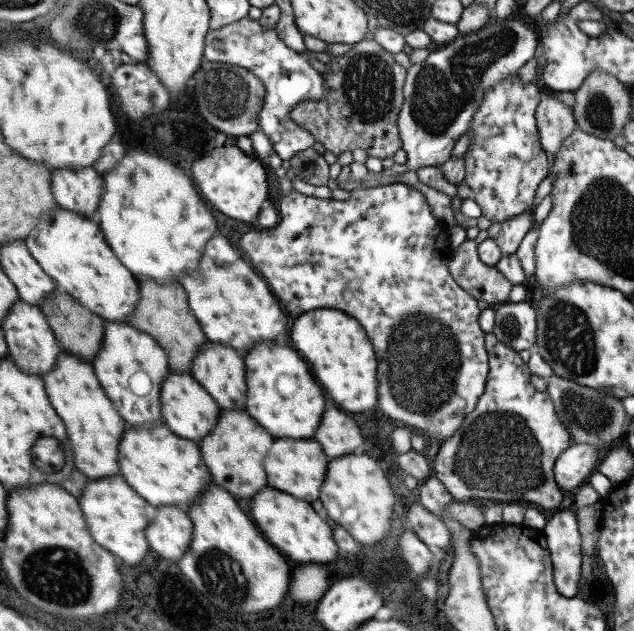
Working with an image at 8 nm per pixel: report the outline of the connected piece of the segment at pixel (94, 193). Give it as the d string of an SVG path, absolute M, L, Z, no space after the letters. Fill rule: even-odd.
M92 166L54 168L52 186L60 207L97 220L104 194L104 176Z

